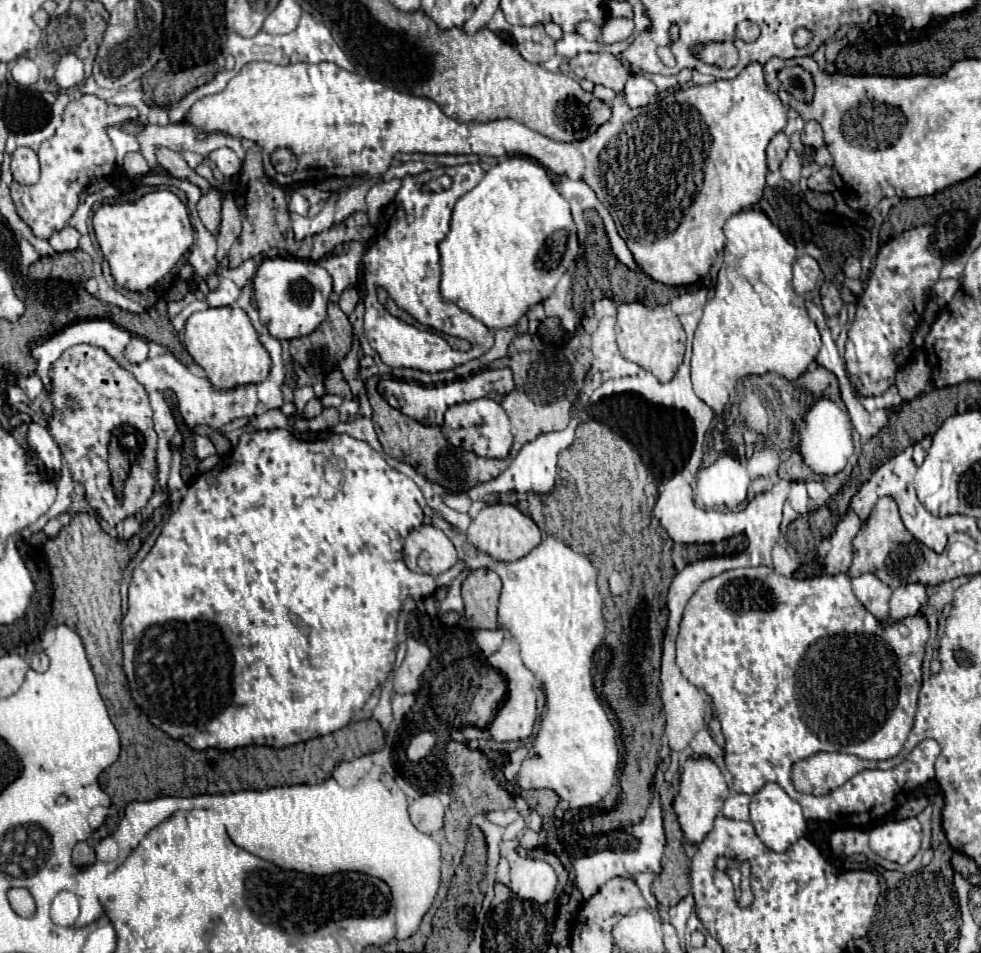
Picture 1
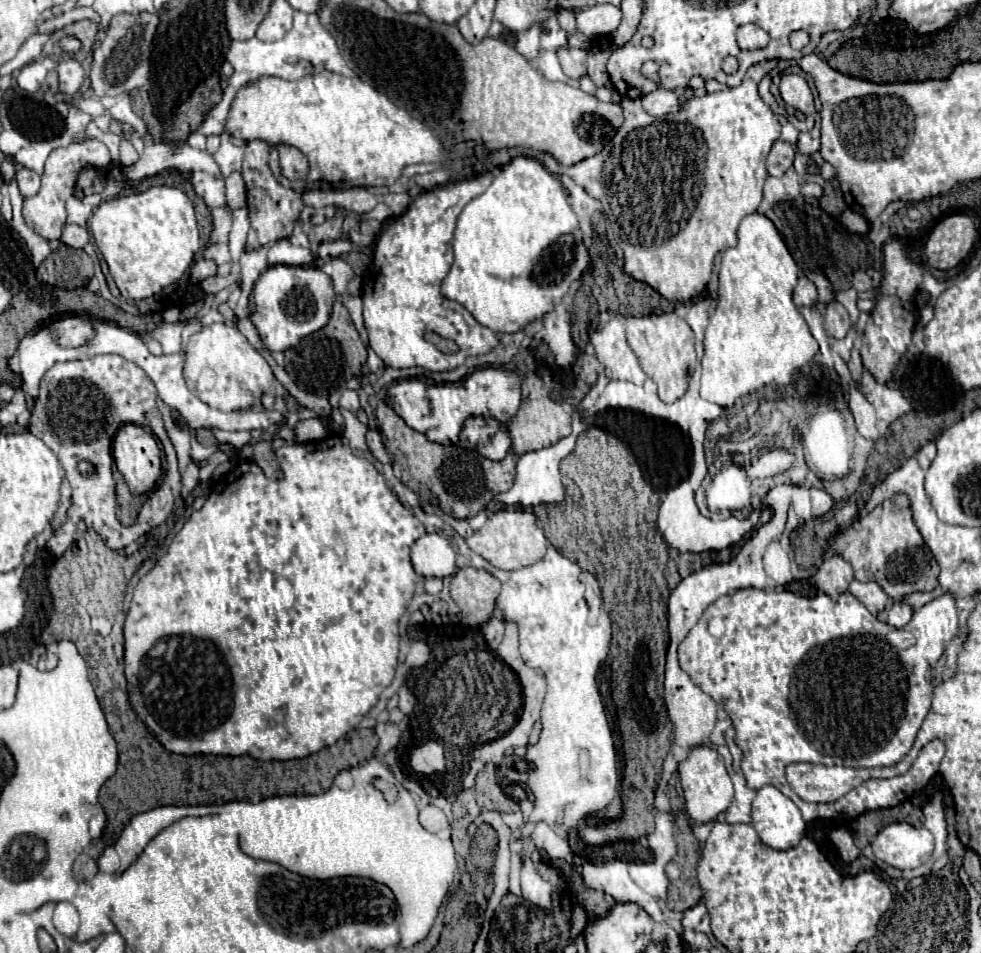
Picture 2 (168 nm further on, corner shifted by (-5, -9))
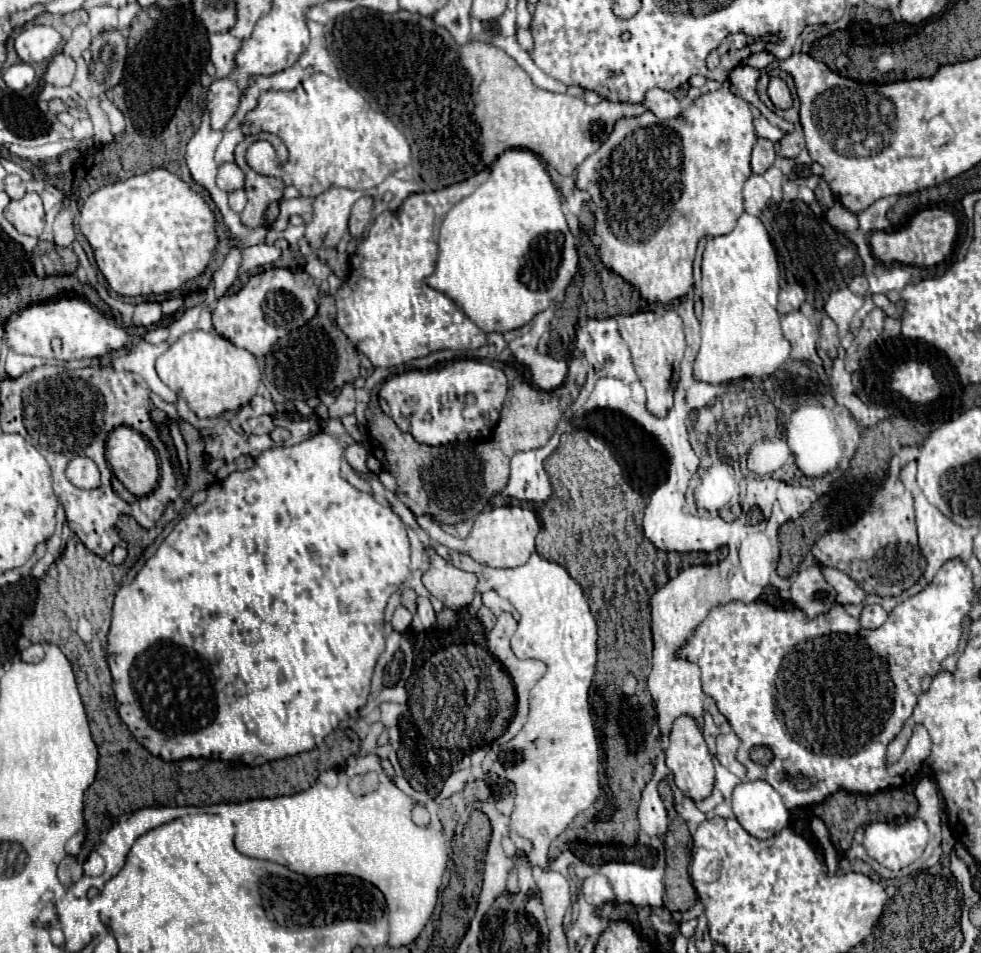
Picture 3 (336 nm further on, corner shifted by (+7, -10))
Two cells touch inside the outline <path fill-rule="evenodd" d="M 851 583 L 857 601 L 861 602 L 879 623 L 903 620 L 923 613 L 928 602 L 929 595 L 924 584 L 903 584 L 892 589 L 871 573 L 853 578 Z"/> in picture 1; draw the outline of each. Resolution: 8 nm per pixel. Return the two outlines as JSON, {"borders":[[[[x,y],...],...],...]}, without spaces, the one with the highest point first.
{"borders":[[[[861,574],[851,579],[852,590],[858,602],[871,613],[879,623],[890,620],[890,601],[893,589],[885,582],[881,582],[875,574]]],[[[903,584],[893,589],[890,601],[891,622],[923,613],[928,597],[924,584]]]]}

